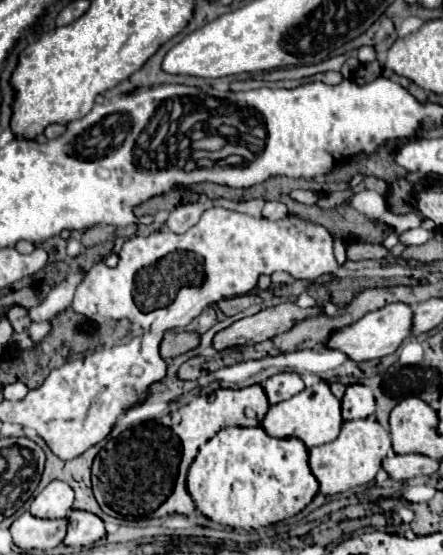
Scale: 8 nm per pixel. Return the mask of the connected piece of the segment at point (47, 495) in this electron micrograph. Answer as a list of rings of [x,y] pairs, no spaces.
[[[52,481],[44,491],[32,501],[30,513],[42,519],[60,519],[66,517],[74,503],[74,491],[64,481]]]

